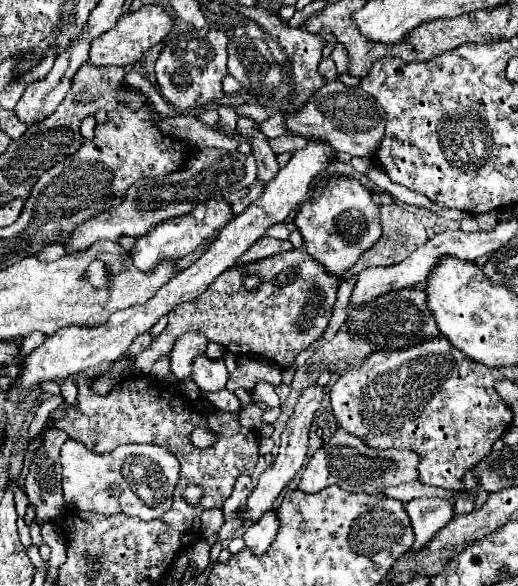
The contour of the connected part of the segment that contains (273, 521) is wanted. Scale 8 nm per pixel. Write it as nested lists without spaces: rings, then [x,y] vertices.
[[[269,510],[257,522],[253,522],[249,526],[243,540],[245,540],[247,548],[251,548],[255,554],[263,554],[275,540],[277,532],[279,532],[279,518],[277,518],[275,510]]]

